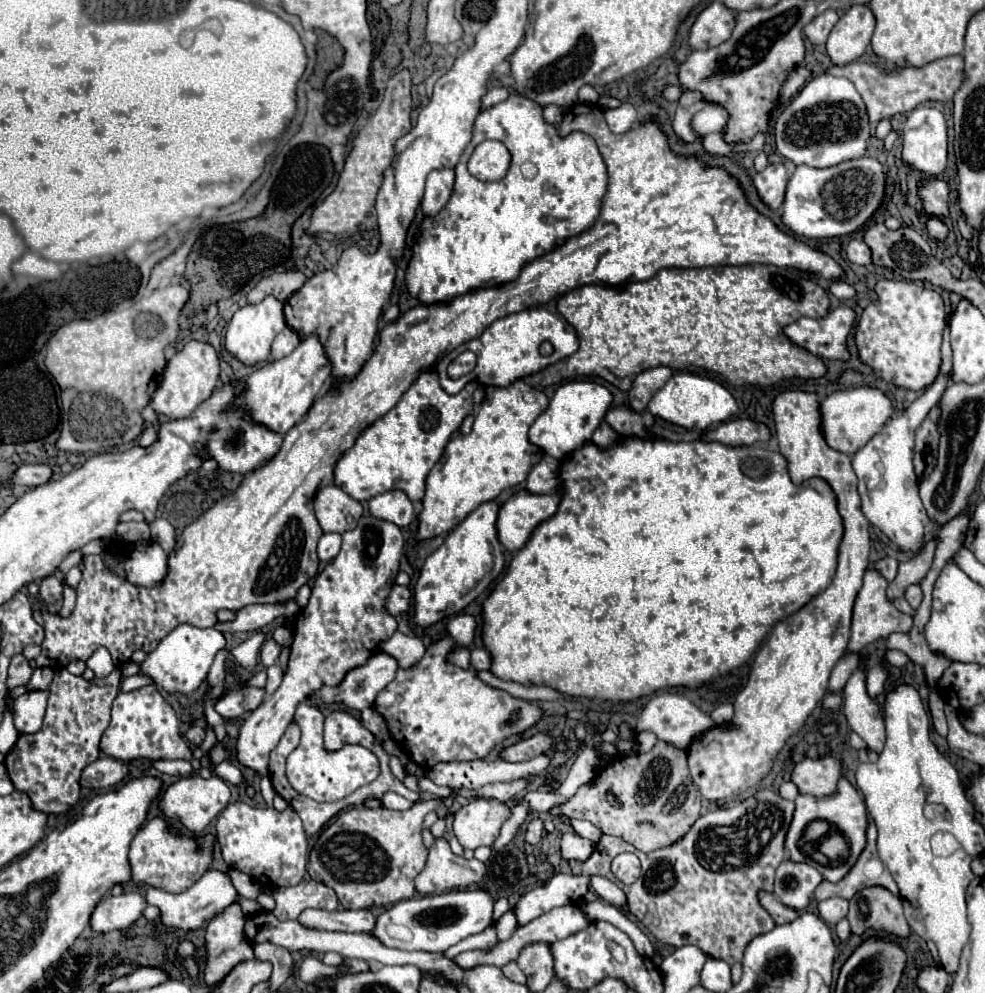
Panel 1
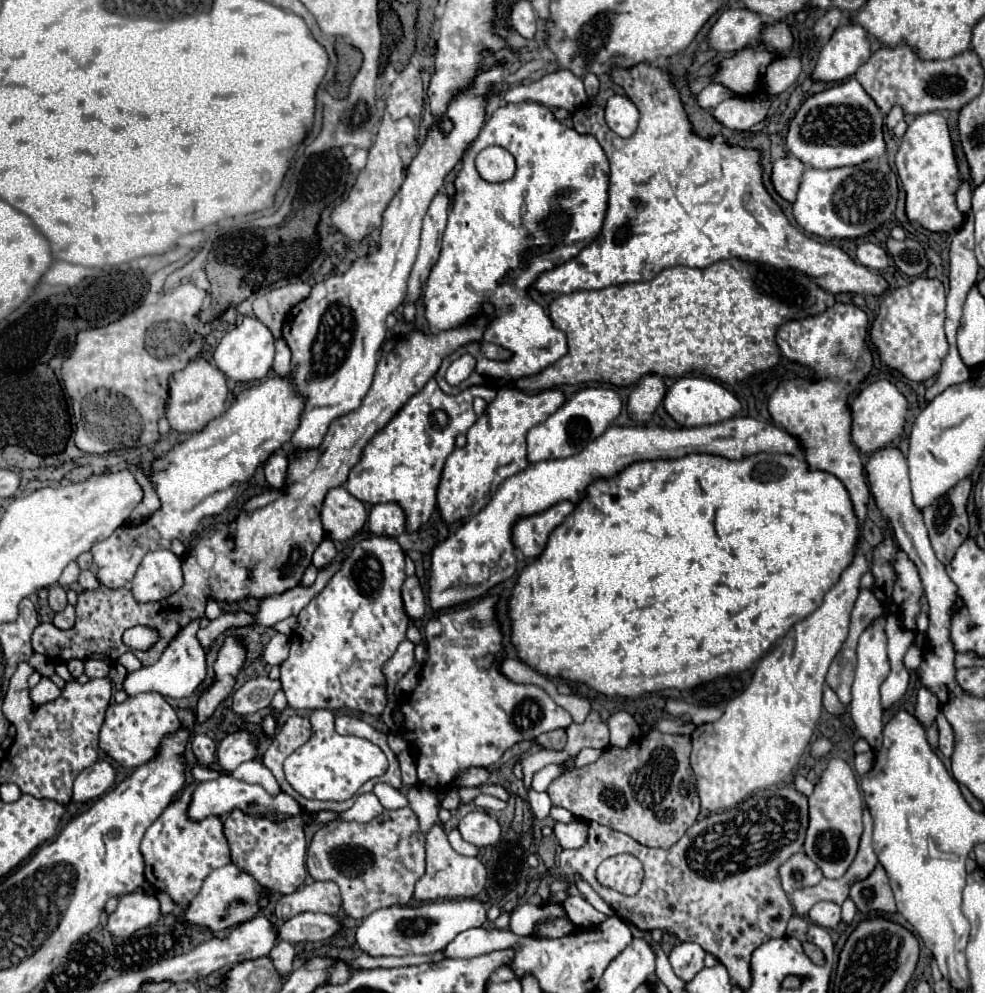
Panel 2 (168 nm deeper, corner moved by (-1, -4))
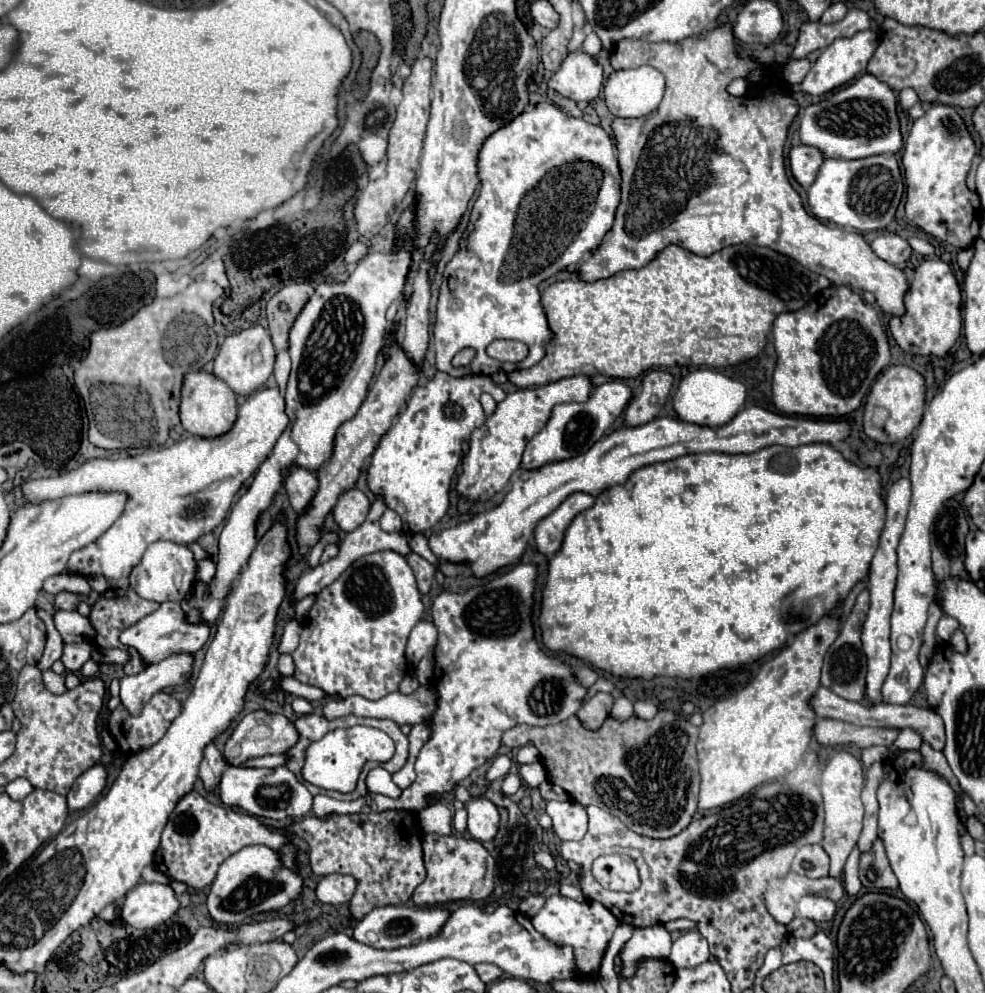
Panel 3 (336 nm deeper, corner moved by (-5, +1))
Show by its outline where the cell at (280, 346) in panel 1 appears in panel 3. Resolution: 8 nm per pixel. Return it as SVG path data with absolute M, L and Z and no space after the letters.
M280 350L280 352L276 354L274 376L276 376L276 382L278 382L280 390L284 392L284 390L286 390L286 382L288 382L288 376L290 376L290 354L288 354L288 350Z

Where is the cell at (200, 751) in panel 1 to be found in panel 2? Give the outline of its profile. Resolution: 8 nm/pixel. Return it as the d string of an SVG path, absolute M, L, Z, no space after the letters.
M192 785L184 787L182 795L166 807L166 811L148 827L142 841L142 855L146 861L146 879L156 891L168 893L178 905L186 907L202 887L210 871L230 863L230 847L224 835L220 817L206 817L202 821L188 819L188 805Z

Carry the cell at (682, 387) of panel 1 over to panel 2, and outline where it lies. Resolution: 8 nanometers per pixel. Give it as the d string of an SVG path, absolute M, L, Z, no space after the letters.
M682 377L678 379L670 391L666 393L664 407L668 415L682 427L698 427L698 425L716 425L720 421L732 419L740 411L740 401L724 389L720 383L706 377Z

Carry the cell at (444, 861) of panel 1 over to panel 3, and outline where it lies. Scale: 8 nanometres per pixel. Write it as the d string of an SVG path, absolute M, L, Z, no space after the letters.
M426 834L424 842L424 864L426 864L426 880L414 890L414 904L418 906L434 906L449 904L456 900L486 900L494 890L496 863L488 850L476 842L466 840L462 836L436 836Z

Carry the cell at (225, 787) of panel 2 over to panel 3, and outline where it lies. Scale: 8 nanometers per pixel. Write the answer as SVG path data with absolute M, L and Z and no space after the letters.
M228 766L218 788L220 788L222 804L242 808L244 812L248 812L252 816L284 820L290 816L292 818L306 816L312 810L312 794L306 790L306 786L302 786L296 780L296 776L286 766L278 766L274 770Z

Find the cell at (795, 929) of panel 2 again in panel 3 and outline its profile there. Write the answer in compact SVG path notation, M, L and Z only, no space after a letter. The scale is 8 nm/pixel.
M794 918L790 924L788 924L788 932L792 936L798 936L798 938L806 938L806 936L812 936L816 932L816 922L808 920L808 918Z

